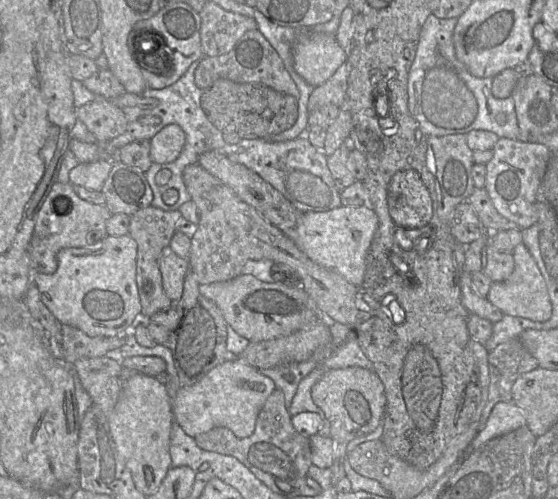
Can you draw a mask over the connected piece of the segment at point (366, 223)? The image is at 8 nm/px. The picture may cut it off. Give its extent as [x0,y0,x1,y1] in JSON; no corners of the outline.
[293,205,378,287]

